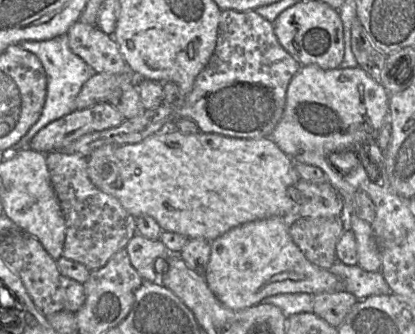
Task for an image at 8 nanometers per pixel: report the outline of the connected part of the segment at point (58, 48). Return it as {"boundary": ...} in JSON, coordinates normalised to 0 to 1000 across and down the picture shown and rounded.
{"boundary":[[[159,102],[116,120],[65,120],[43,135],[94,174],[113,228],[113,278],[101,338],[41,434],[41,443],[58,443],[70,434],[72,419],[111,374],[186,329],[181,314],[183,290],[200,254],[227,222],[227,213],[200,177],[176,159]]]}

